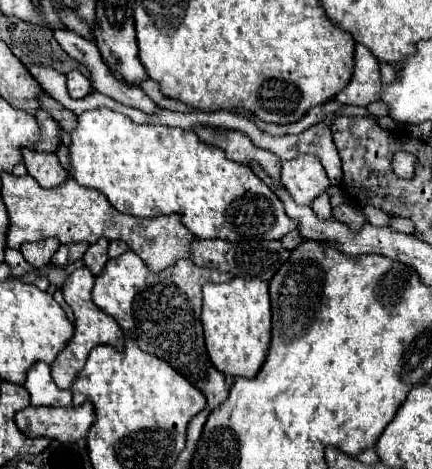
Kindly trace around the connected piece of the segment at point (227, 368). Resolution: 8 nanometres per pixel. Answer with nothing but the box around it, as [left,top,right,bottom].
[202,278,272,378]

